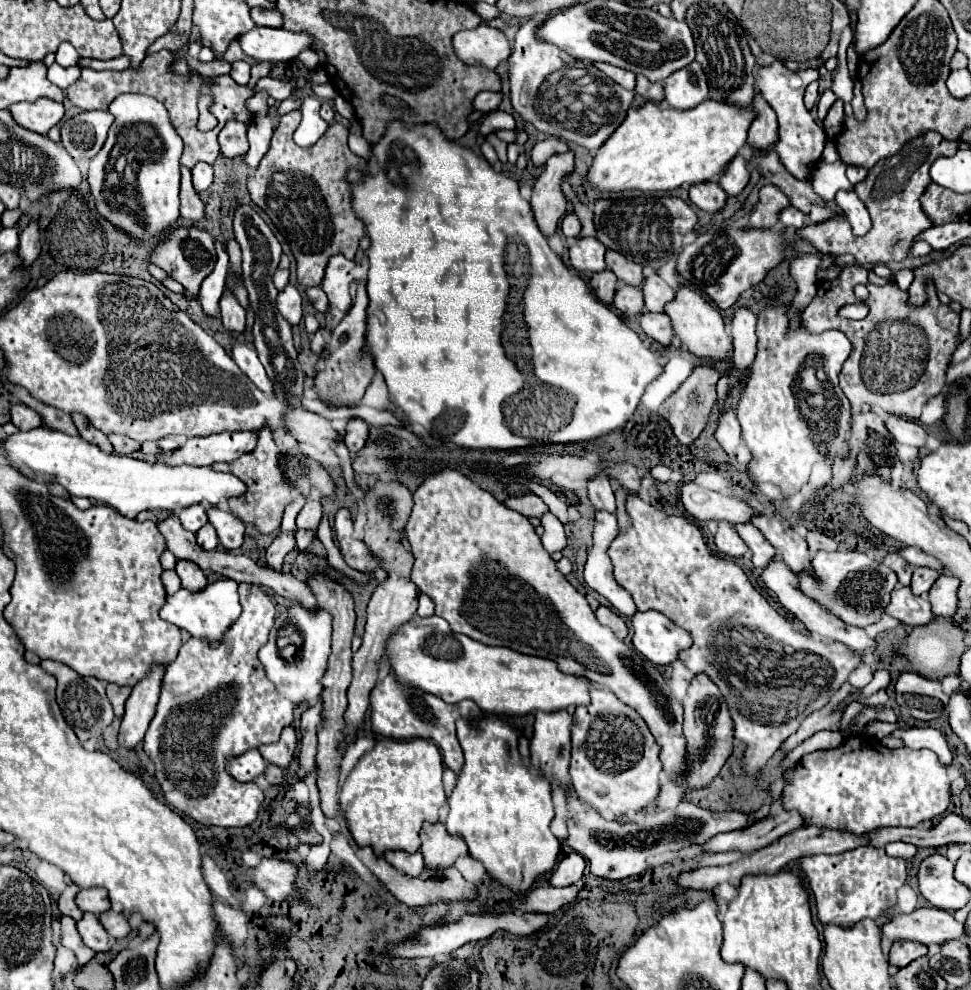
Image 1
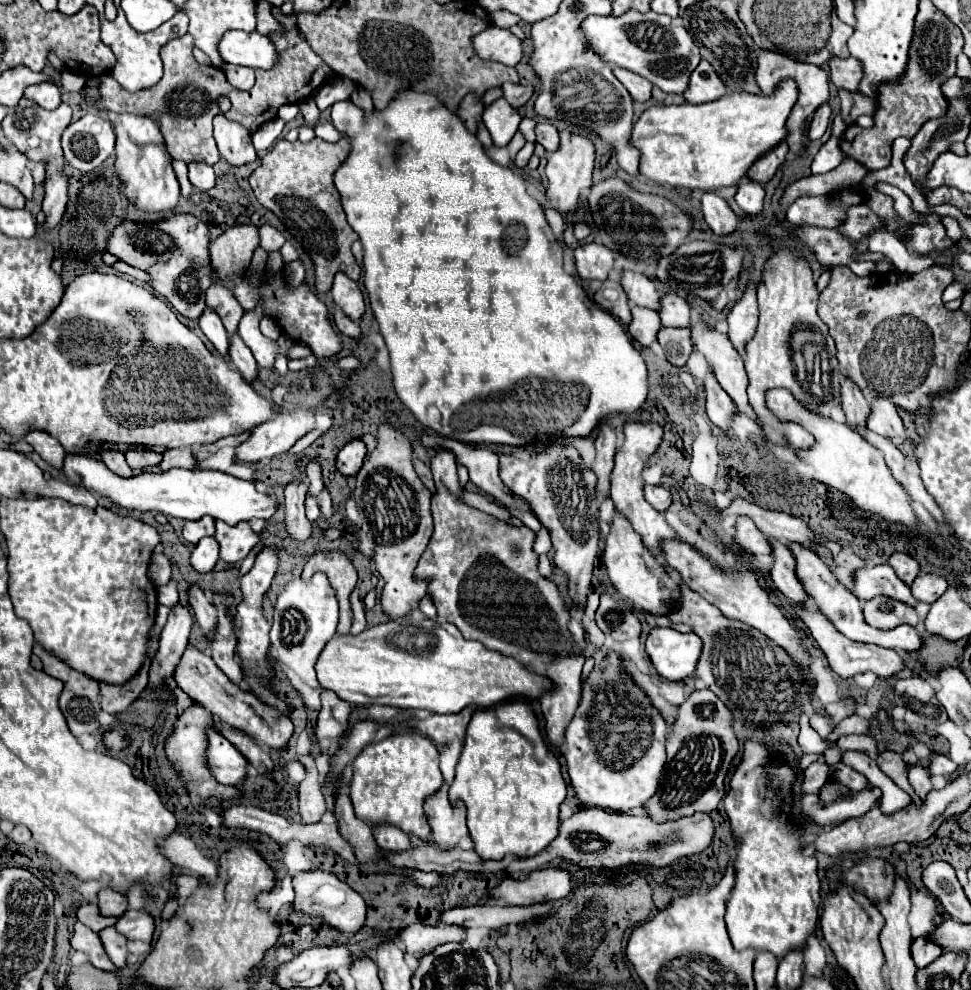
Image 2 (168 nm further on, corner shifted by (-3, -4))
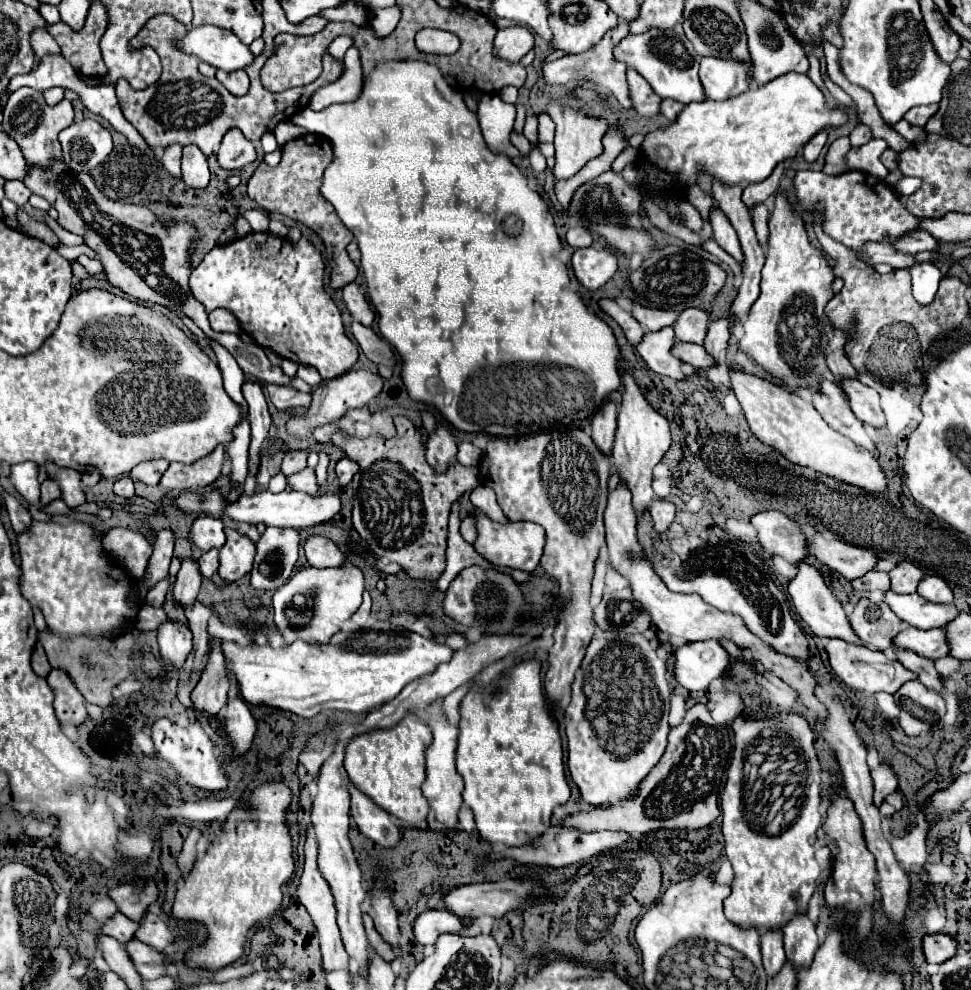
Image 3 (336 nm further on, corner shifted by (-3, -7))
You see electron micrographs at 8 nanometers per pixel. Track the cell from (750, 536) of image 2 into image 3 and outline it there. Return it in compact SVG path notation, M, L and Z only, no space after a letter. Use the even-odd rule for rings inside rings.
M764 511L750 519L758 533L758 543L764 551L780 555L790 563L806 557L806 537L802 529L780 511Z

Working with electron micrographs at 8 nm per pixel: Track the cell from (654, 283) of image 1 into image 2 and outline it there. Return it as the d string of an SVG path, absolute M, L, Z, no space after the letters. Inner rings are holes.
M676 294L662 296L660 318L664 326L690 328L690 306L682 296L676 296Z

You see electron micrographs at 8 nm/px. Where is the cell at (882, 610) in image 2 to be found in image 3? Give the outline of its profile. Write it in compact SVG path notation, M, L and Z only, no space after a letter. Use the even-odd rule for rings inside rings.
M860 599L848 619L856 635L876 651L886 651L904 625L884 601L872 603L870 599Z

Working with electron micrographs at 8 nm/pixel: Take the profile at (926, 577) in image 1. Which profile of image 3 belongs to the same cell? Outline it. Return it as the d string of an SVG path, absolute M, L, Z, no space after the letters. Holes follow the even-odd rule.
M938 575L924 577L920 581L920 585L918 585L918 595L926 597L926 601L934 601L934 603L952 603L950 587Z

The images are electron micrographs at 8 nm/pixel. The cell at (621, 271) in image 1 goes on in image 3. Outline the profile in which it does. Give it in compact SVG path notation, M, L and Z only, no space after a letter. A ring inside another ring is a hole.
M632 303L632 315L638 319L638 323L644 329L650 329L650 331L658 331L666 325L674 325L678 317L674 311L670 313L668 309L654 309L654 307L646 307L640 303Z

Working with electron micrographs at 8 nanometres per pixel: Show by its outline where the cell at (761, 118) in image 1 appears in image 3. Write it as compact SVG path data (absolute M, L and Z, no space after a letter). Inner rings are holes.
M778 163L776 169L774 169L774 173L772 173L766 181L746 185L746 187L744 187L744 193L742 193L742 201L744 201L748 207L752 207L752 205L756 205L756 203L764 203L764 201L778 189L778 181L780 181L782 173L784 173L784 163Z

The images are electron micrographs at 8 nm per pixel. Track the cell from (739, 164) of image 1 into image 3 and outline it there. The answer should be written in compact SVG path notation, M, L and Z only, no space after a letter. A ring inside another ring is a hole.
M754 205L752 209L752 221L754 221L754 229L758 235L758 241L764 245L768 239L768 209L766 205Z

